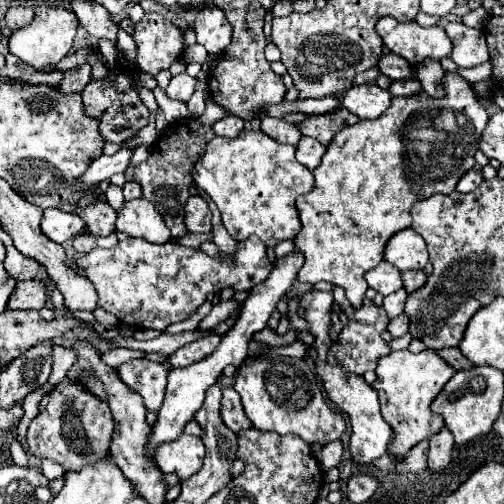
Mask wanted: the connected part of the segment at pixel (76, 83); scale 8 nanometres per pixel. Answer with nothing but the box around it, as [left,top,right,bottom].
[58,64,90,92]

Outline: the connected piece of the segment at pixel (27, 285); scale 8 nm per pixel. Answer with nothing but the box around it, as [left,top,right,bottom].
[8,280,48,310]

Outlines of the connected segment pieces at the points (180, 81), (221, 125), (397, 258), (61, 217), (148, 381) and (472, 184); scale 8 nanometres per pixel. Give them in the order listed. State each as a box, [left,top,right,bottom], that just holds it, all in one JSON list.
[[166,72,196,102],[214,116,244,138],[384,228,428,272],[42,208,86,244],[118,358,168,412],[456,170,484,192]]

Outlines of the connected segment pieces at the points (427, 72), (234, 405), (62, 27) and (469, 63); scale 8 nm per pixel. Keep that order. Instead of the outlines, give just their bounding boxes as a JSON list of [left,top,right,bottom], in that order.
[[414,60,446,98],[220,386,252,432],[10,6,76,72],[446,22,488,68]]

